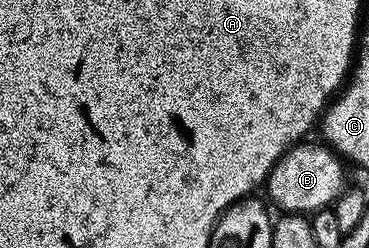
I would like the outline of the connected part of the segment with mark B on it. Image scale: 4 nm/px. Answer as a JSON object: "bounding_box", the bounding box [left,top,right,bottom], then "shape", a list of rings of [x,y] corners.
{"bounding_box":[265,143,348,215],"shape":[[[300,143],[279,160],[273,167],[271,178],[265,186],[265,193],[271,196],[270,204],[283,215],[314,215],[323,209],[330,209],[342,196],[348,184],[343,170],[344,158],[326,144],[307,145]]]}

